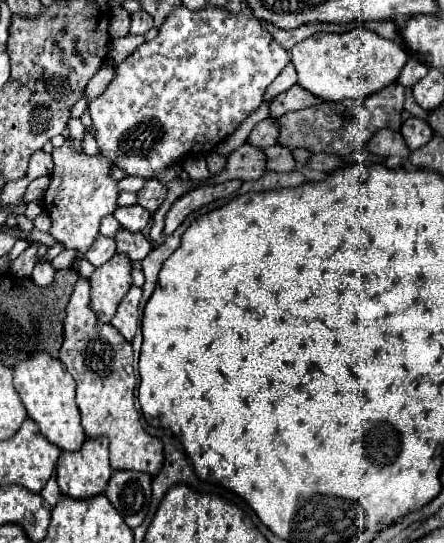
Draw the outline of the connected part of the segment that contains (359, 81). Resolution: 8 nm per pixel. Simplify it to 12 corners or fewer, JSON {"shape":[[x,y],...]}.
{"shape":[[367,29],[291,49],[297,85],[323,101],[367,99],[407,51]]}

